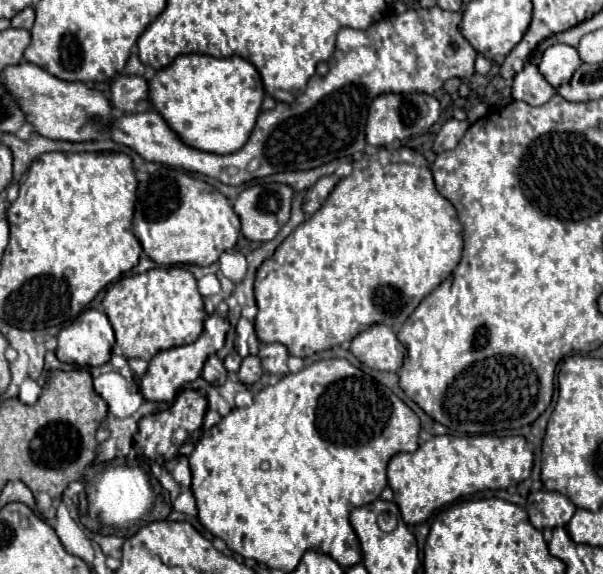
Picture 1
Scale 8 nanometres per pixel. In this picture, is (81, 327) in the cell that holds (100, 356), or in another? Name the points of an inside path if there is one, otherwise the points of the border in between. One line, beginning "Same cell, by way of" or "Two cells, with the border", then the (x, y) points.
Same cell, by way of (93, 340)

